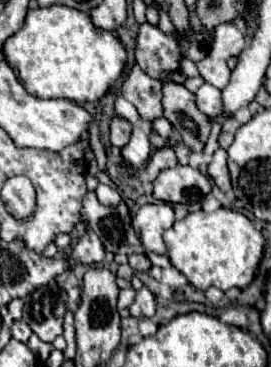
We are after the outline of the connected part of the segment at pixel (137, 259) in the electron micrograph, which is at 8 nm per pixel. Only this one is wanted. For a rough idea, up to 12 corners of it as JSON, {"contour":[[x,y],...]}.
{"contour":[[132,254],[130,268],[140,272],[150,272],[146,254]]}

